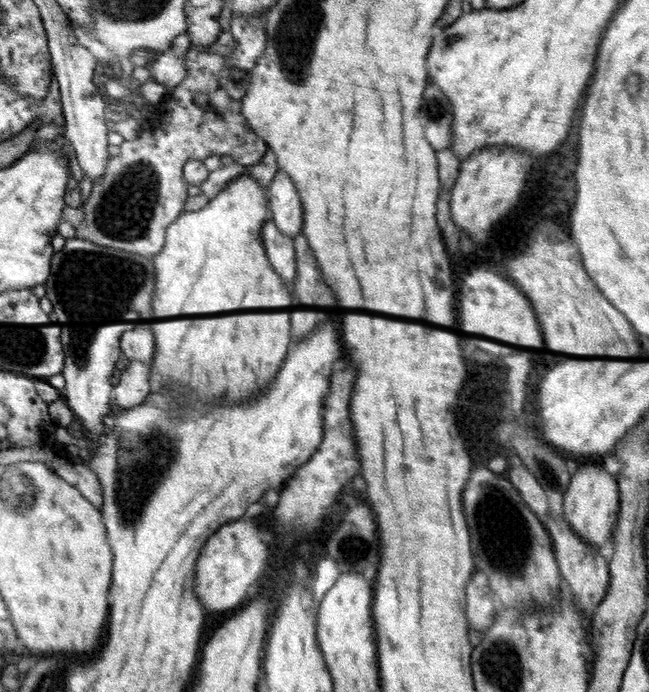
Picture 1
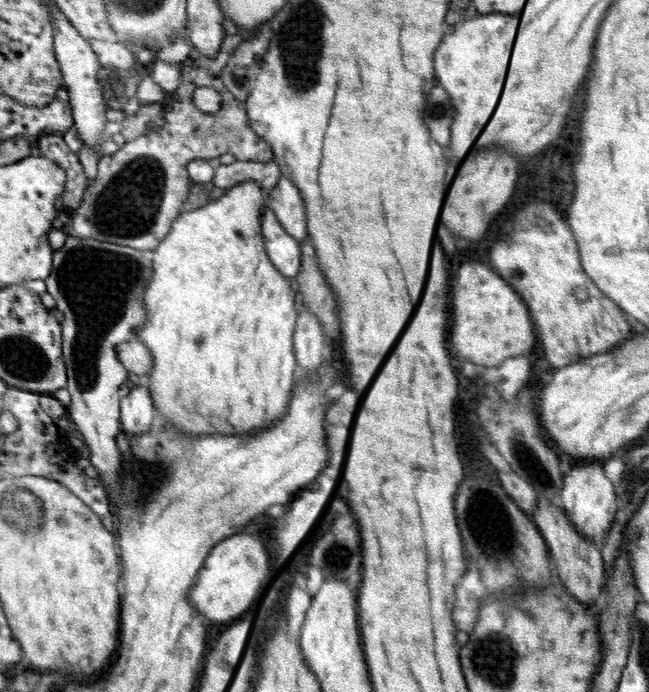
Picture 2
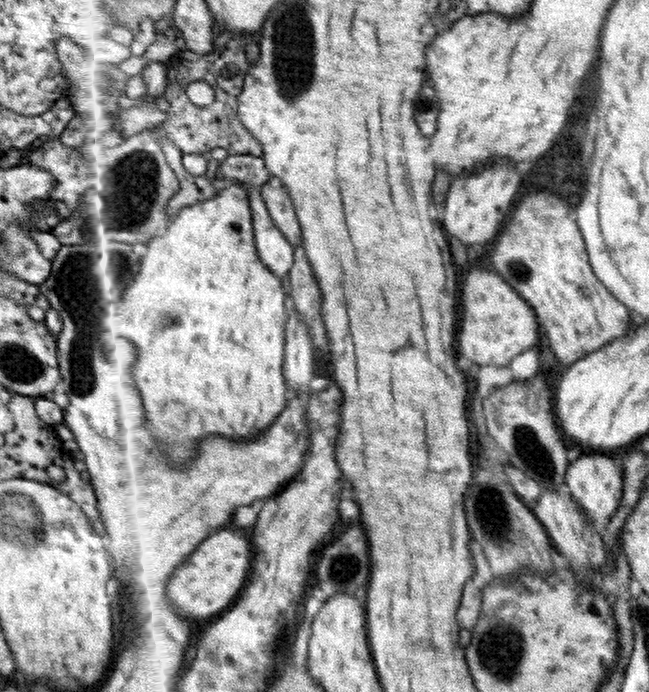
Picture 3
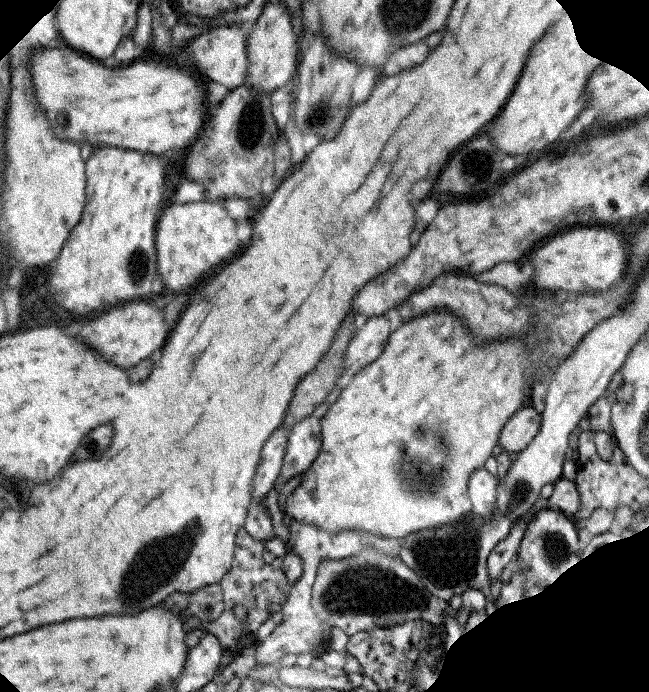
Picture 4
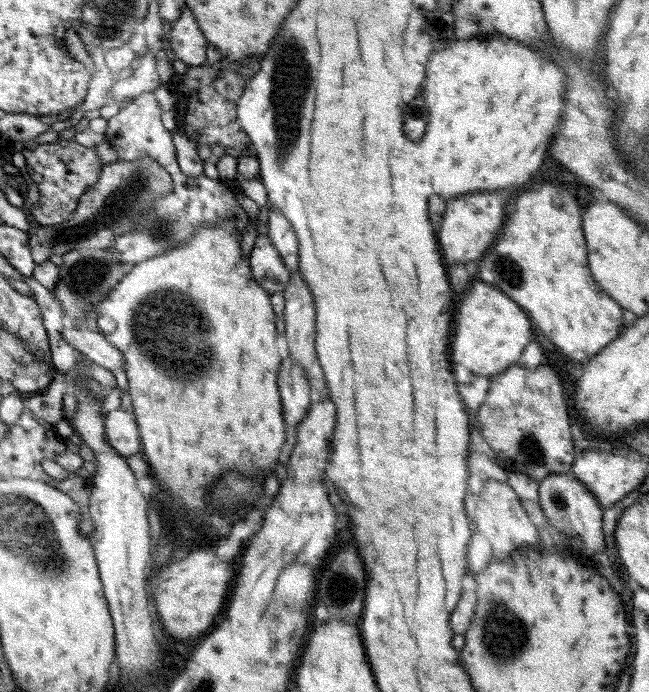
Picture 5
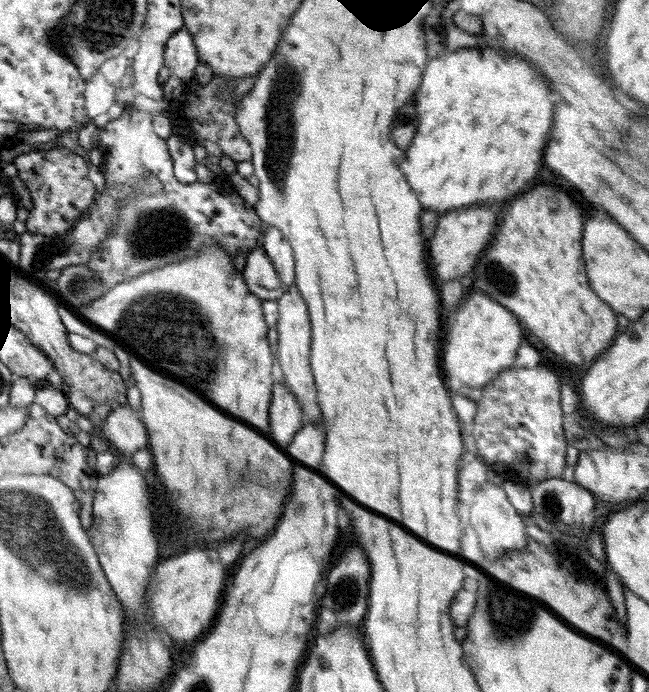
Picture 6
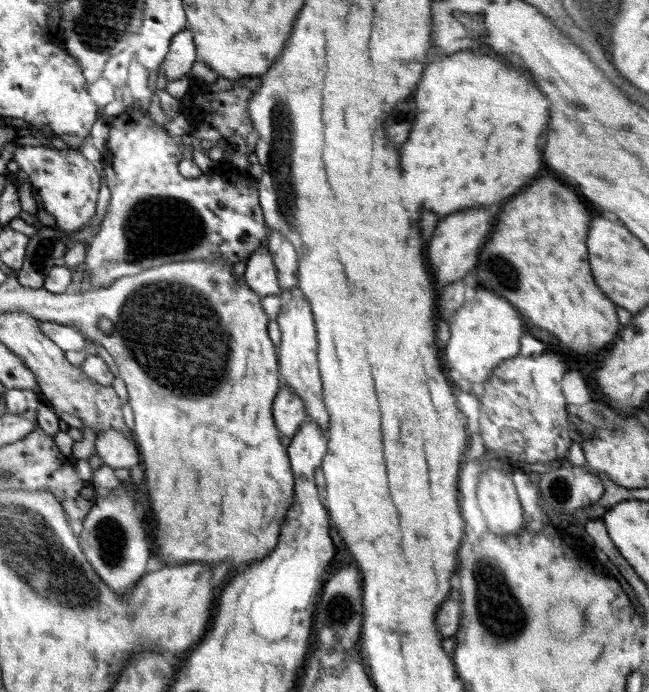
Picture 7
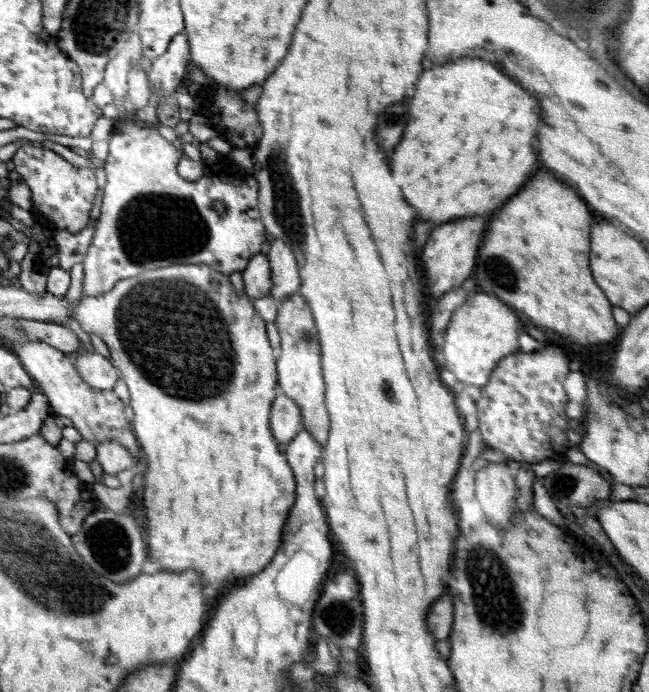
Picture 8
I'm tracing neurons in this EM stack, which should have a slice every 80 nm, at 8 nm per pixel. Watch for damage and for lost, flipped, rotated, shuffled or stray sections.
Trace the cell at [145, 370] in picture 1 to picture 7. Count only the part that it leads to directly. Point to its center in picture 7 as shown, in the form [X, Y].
[118, 452]

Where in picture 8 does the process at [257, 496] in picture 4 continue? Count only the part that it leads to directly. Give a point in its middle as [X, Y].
[284, 271]

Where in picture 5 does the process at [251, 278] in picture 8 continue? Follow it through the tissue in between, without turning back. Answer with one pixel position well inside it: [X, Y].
[267, 269]

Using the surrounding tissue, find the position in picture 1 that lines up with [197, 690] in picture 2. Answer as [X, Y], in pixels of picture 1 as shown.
[188, 685]

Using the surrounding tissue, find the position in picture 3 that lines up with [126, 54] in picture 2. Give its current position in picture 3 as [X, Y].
[120, 48]

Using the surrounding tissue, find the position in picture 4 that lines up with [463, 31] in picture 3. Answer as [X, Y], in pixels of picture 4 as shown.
[8, 471]

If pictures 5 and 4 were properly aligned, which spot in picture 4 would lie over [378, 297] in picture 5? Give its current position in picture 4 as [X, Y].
[252, 344]

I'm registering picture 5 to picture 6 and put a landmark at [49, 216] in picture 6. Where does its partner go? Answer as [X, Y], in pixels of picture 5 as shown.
[55, 206]

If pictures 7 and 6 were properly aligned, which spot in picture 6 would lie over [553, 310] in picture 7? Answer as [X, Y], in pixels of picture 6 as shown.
[549, 317]

